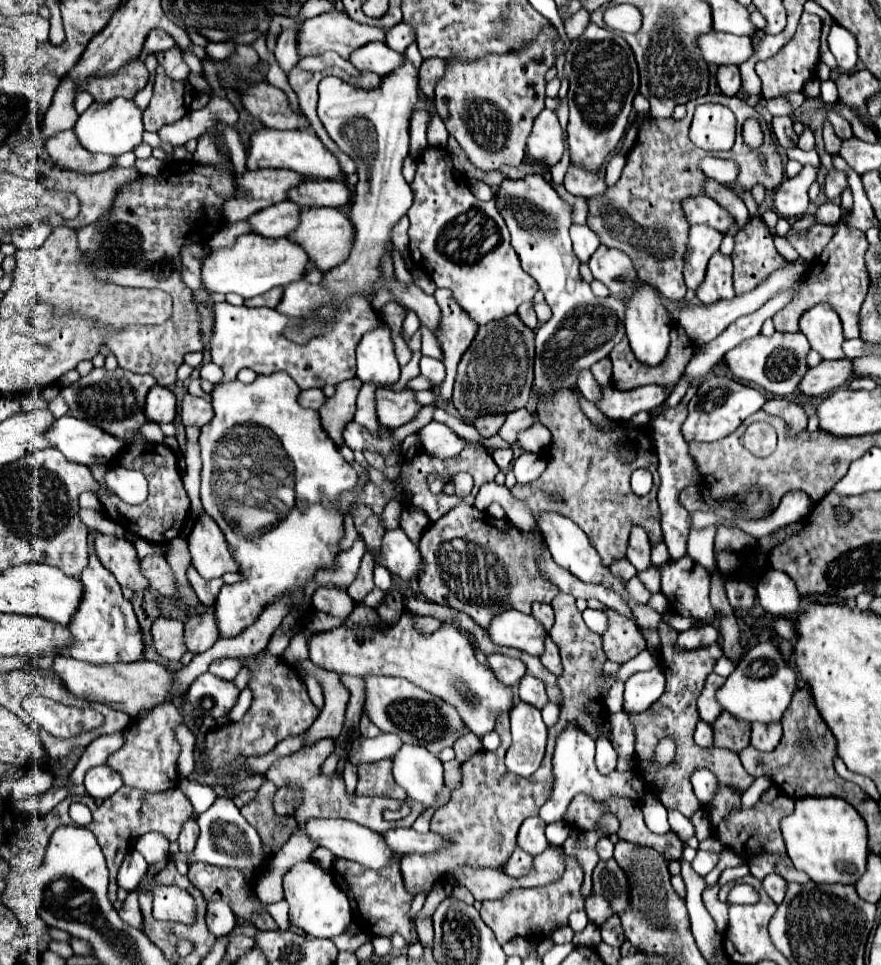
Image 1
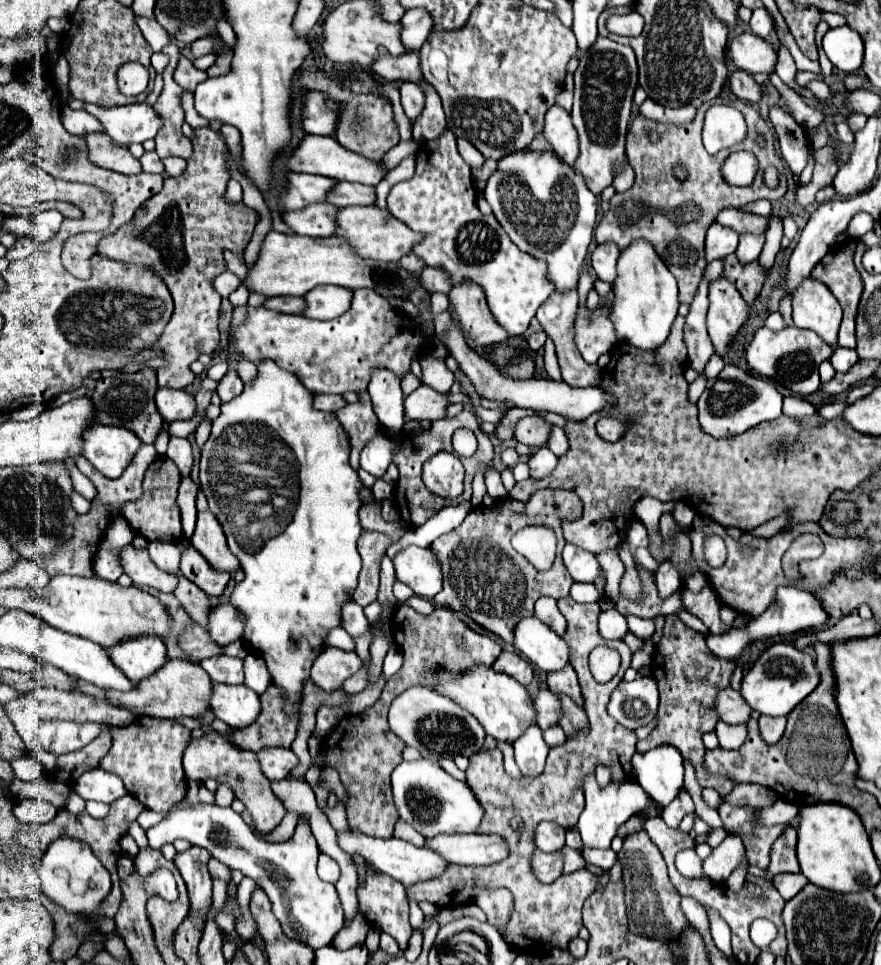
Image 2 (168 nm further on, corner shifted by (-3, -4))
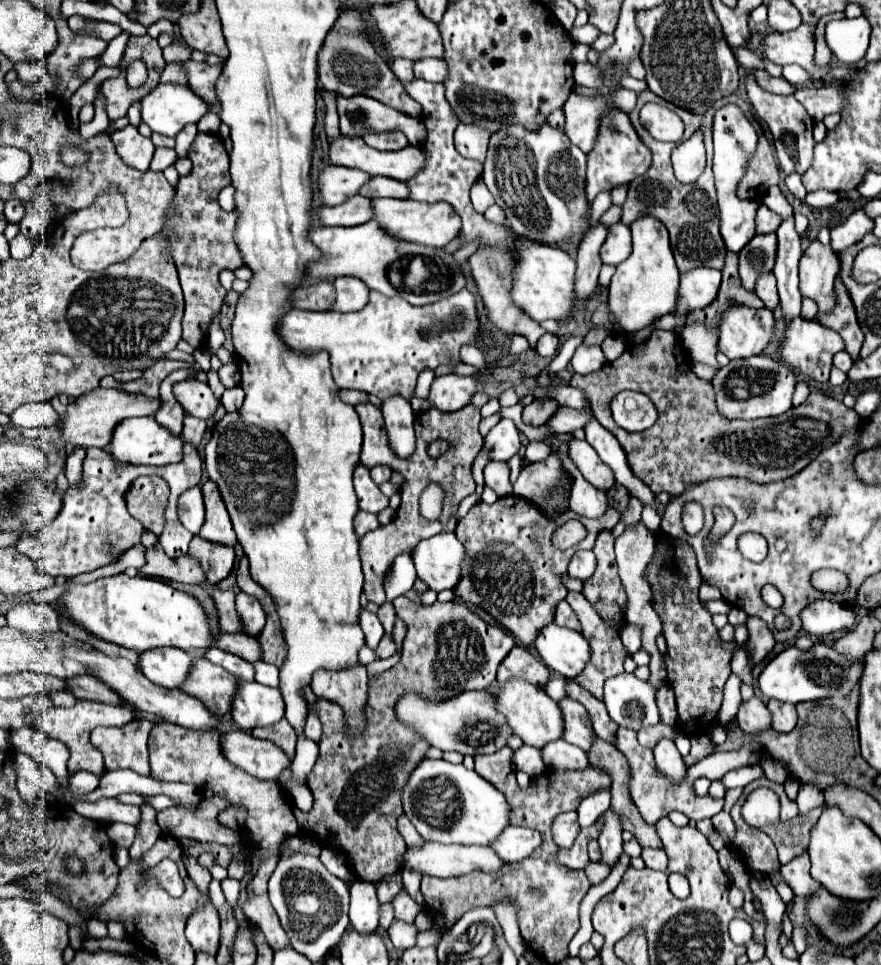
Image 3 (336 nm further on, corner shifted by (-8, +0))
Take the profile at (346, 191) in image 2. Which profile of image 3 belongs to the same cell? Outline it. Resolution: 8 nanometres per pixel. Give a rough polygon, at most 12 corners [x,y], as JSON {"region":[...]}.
{"region":[[373,177],[365,197],[409,199],[409,187],[391,177]]}

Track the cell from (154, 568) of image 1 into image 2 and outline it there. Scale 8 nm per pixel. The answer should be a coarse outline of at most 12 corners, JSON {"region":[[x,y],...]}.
{"region":[[180,573],[176,599],[192,617],[206,627],[212,609],[208,595]]}

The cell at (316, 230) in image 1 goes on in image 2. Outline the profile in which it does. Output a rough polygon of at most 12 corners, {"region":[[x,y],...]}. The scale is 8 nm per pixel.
{"region":[[376,205],[338,209],[334,237],[396,263],[422,235]]}

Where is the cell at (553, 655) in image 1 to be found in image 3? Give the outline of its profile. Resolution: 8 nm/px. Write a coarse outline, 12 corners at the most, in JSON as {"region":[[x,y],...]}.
{"region":[[573,679],[567,683],[571,699],[585,705],[597,737],[615,745],[619,725],[589,691]]}

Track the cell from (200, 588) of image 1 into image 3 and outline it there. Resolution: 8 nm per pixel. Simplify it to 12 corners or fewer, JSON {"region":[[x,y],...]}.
{"region":[[195,535],[189,553],[217,585],[233,569],[233,547]]}

